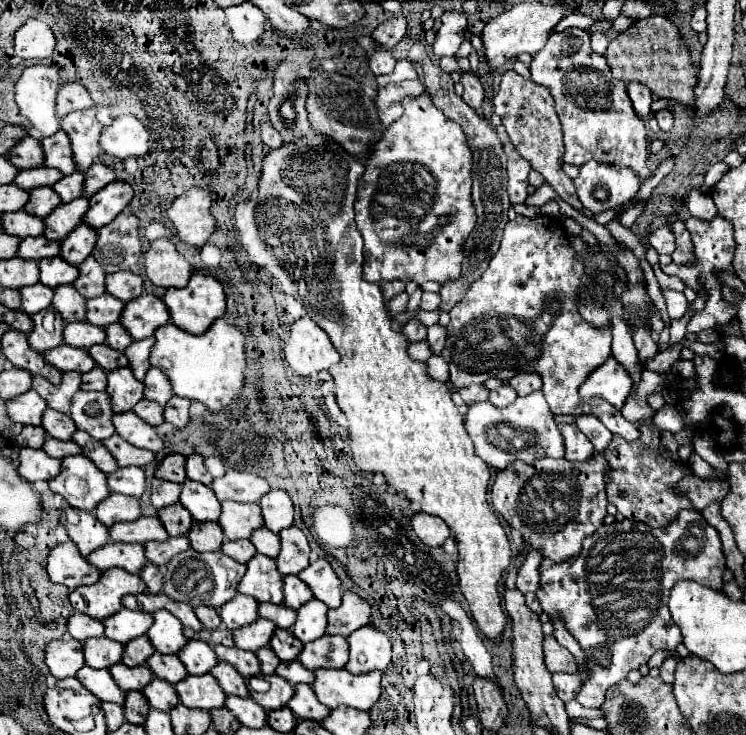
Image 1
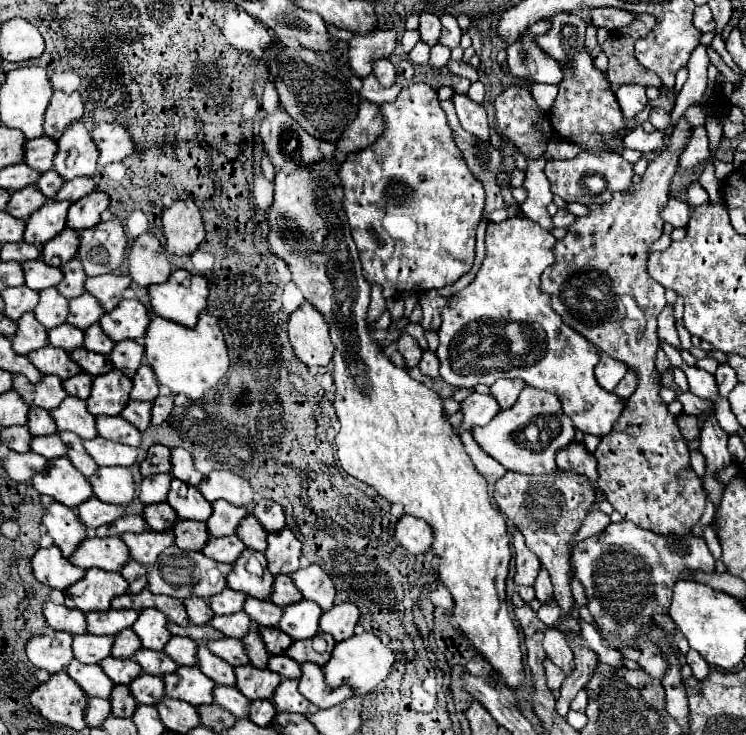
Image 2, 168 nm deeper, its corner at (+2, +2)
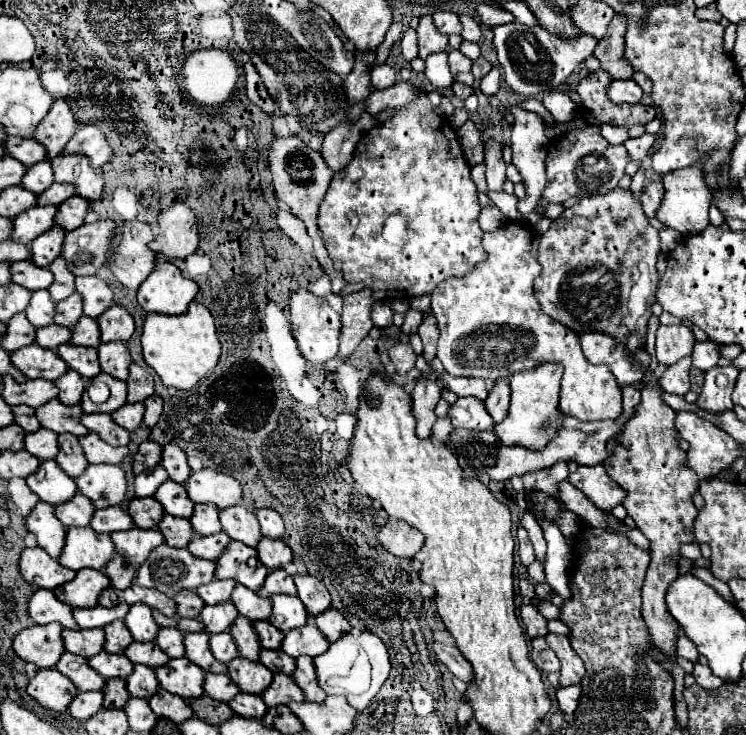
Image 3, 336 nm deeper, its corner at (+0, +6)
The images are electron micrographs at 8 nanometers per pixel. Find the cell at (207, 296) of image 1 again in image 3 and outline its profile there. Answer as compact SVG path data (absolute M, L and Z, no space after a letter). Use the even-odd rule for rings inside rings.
M169 261L159 263L137 291L139 305L149 313L181 315L197 297L199 285L183 277L181 269Z

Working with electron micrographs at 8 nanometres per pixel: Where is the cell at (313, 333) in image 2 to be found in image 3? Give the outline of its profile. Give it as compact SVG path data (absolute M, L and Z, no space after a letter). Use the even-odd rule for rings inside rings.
M299 289L291 295L289 311L291 311L291 333L303 357L317 367L333 359L337 355L337 345L339 345L339 329L341 329L339 313L335 313L323 297L317 297L307 289Z

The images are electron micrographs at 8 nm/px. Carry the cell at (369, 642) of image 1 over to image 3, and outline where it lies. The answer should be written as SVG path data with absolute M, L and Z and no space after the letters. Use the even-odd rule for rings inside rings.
M367 631L359 635L343 635L335 643L331 643L327 653L315 657L313 663L321 689L327 695L343 695L357 711L363 711L369 705L369 701L375 697L375 691L381 689L381 683L387 679L387 671L391 667L383 641Z

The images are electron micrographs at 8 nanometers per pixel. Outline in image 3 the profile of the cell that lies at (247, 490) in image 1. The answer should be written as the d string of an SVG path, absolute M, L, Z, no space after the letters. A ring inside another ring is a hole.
M215 469L191 473L189 481L185 483L185 489L193 503L213 503L219 509L241 503L243 495L241 483L235 477Z

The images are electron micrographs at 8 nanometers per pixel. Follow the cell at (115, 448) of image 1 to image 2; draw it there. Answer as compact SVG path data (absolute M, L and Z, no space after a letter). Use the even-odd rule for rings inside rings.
M95 437L91 441L83 441L87 453L95 459L97 465L121 465L131 467L137 459L137 449L129 445L115 445L113 441L103 441L103 437Z

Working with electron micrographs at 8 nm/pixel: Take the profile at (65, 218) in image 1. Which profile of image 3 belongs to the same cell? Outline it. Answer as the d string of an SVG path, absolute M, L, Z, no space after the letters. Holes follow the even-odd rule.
M55 205L31 207L31 209L23 211L23 213L19 213L13 219L11 239L19 241L19 243L25 243L25 245L31 245L33 239L37 239L41 233L49 231L55 225L55 221L53 221L55 213L57 213Z

